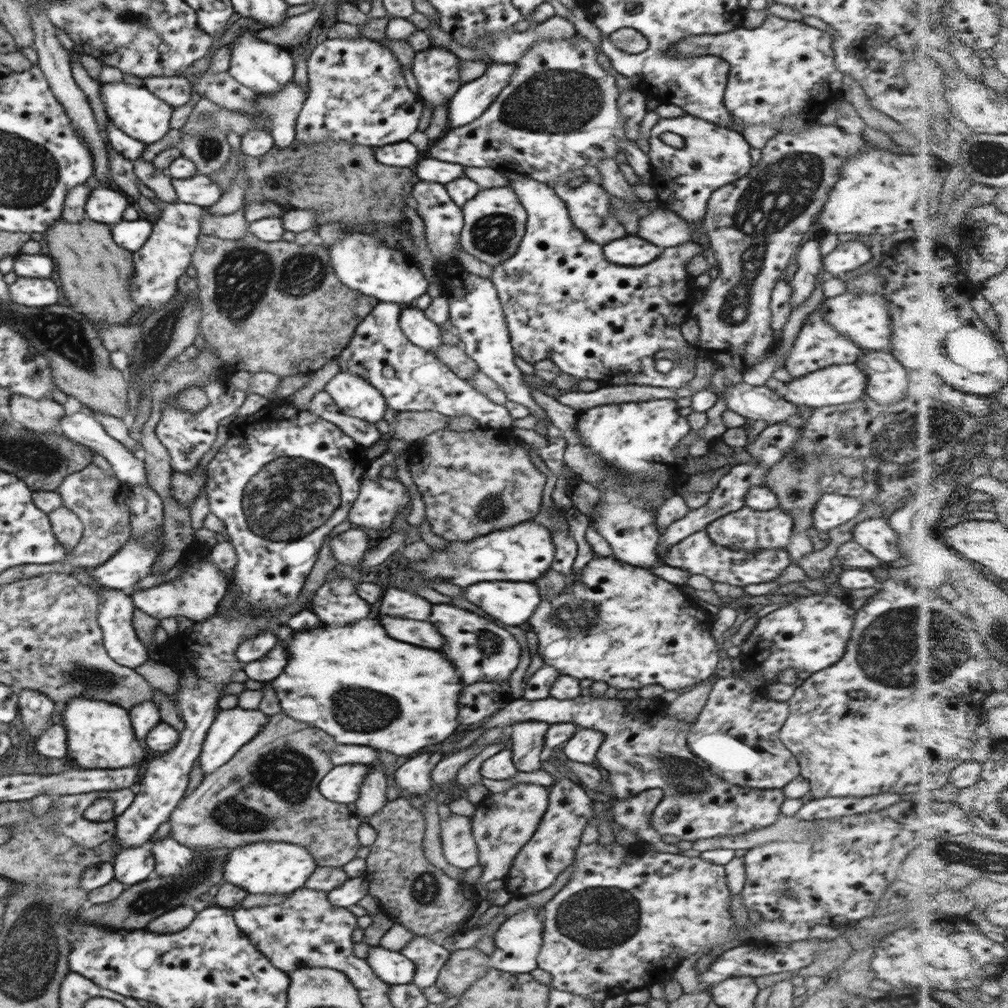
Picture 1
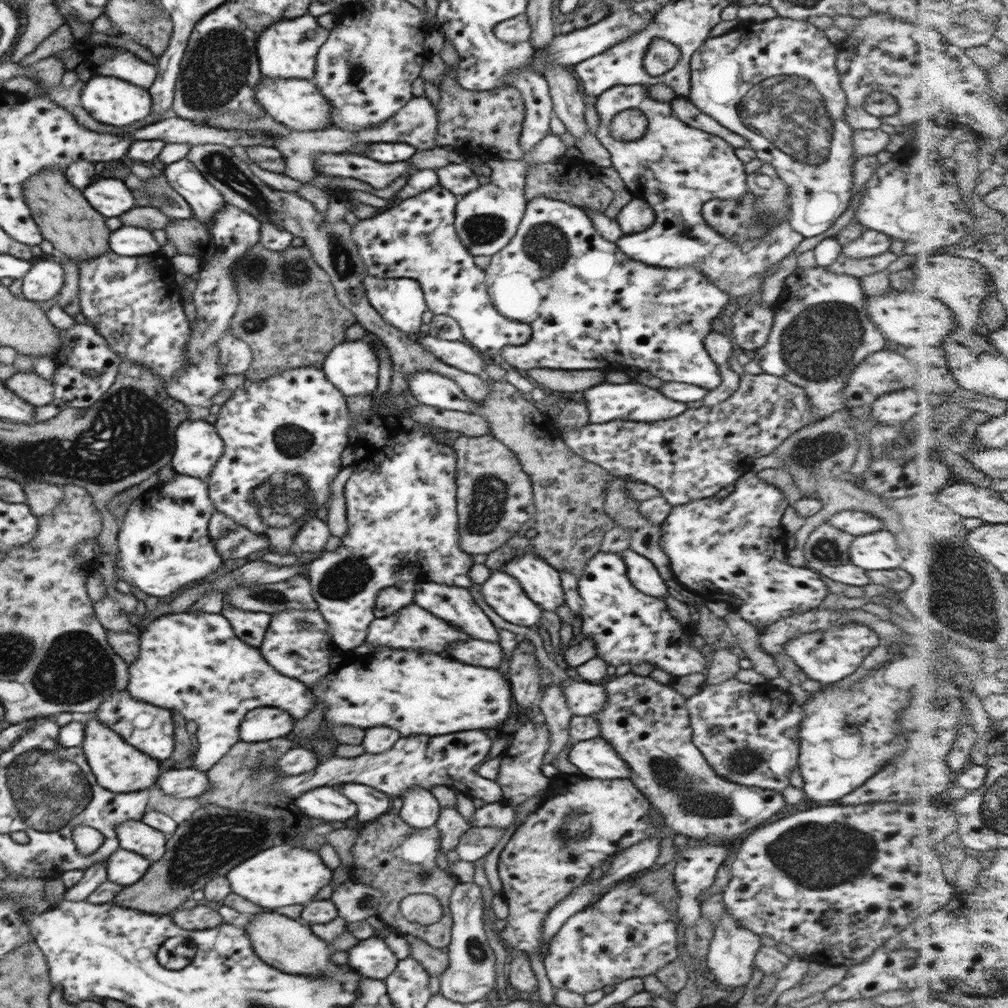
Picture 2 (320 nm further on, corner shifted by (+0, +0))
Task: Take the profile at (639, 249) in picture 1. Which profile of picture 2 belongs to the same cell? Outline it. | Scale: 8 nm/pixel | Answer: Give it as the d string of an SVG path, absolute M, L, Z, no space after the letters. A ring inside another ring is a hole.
M618 85L608 88L597 96L595 107L599 116L598 128L595 136L602 146L610 152L612 166L618 171L625 187L631 192L633 198L644 199L653 209L655 221L644 232L626 235L615 243L622 254L626 254L631 260L638 260L643 264L666 268L680 269L694 267L700 269L710 284L724 291L726 295L737 298L739 301L758 298L763 287L762 275L770 270L776 263L780 263L788 254L800 245L804 238L790 227L789 222L770 226L766 236L762 240L746 240L744 244L736 244L716 229L710 228L700 208L704 202L718 198L720 200L738 200L749 194L747 174L744 171L745 163L735 153L735 148L730 146L723 138L714 136L703 130L692 128L682 122L674 113L671 101L658 101L648 95L648 85ZM638 108L648 118L647 130L642 137L633 141L620 141L610 135L609 125L614 116L622 110Z

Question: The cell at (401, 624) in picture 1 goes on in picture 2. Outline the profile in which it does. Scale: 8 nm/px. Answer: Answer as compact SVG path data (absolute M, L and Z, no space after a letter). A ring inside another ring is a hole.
M471 638L470 642L459 640L454 642L454 648L447 648L447 652L448 650L454 660L493 669L499 667L505 655L501 646L495 642L484 642L482 638Z

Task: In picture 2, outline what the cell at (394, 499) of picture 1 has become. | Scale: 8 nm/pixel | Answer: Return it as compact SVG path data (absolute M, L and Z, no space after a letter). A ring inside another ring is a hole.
M389 389L383 405L375 403L370 393L345 397L351 430L356 429L361 438L351 464L354 472L348 477L344 489L346 534L337 550L320 552L305 570L317 609L330 625L333 641L342 651L352 651L364 642L369 624L375 619L373 610L378 593L397 582L472 586L468 570L474 561L461 549L459 541L455 450L448 444L439 443L428 431L428 425L409 415L407 409L411 405L407 403L403 411L394 409L390 394Z

